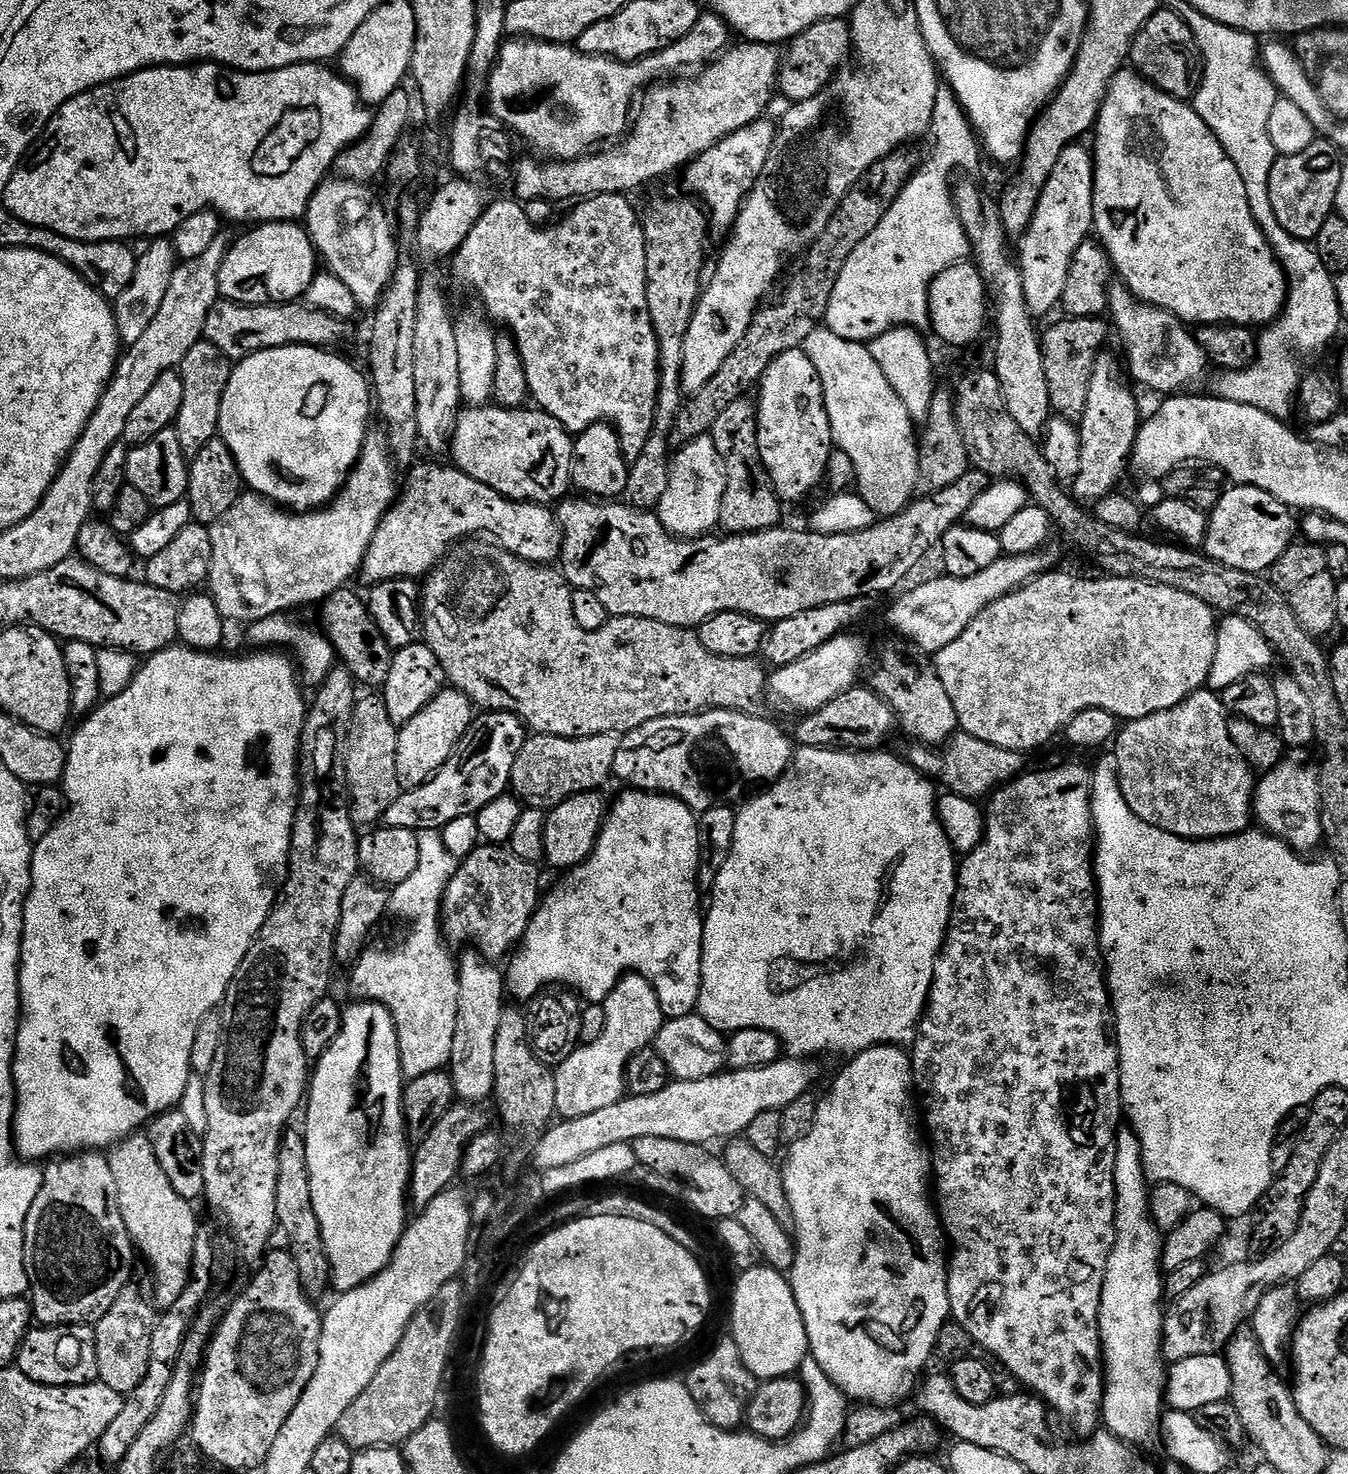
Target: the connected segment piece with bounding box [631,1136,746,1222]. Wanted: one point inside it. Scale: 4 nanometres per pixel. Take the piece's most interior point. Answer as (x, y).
(713, 1192)

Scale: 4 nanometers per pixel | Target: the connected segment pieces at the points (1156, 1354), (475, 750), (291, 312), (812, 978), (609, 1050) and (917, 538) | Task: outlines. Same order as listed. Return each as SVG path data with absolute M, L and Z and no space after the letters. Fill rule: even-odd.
M1121 1127L1116 1133L1116 1157L1114 1158L1114 1186L1116 1187L1116 1241L1106 1266L1106 1278L1102 1286L1100 1303L1100 1346L1104 1349L1104 1410L1102 1424L1105 1429L1127 1444L1141 1446L1152 1435L1157 1435L1158 1425L1165 1407L1164 1381L1166 1361L1162 1350L1164 1337L1164 1313L1166 1297L1162 1261L1164 1236L1156 1225L1156 1217L1150 1210L1150 1181L1144 1173L1142 1146L1131 1127Z
M484 710L473 719L472 723L463 729L460 743L456 745L452 756L440 767L422 786L401 791L399 798L386 810L382 821L385 828L397 828L398 830L410 830L411 832L423 832L425 828L441 830L456 818L467 815L476 816L478 812L490 802L505 795L512 783L512 771L514 762L522 750L522 746L528 741L530 732L523 720L512 712L494 712Z
M221 298L210 314L206 314L203 339L218 346L232 362L239 362L262 350L289 348L292 344L328 350L343 338L344 328L345 321L317 308L310 308L304 302L237 304L235 300Z
M801 747L792 757L792 766L786 775L771 785L761 796L756 796L743 809L736 813L736 825L734 826L734 838L732 849L717 874L714 886L710 889L712 905L707 905L704 917L704 933L702 934L702 990L700 991L699 1015L710 1022L717 1030L725 1034L731 1034L743 1028L761 1028L770 1030L779 1038L781 1045L786 1049L787 1055L792 1058L816 1058L819 1052L841 1052L844 1058L851 1058L865 1048L876 1048L879 1044L895 1044L908 1046L915 1041L920 1017L923 1016L928 1006L928 995L934 982L934 970L936 960L940 956L940 948L944 944L944 937L948 930L950 919L950 900L956 896L956 877L958 875L958 856L952 850L952 843L940 824L938 811L938 792L932 789L933 781L913 768L907 759L891 756L888 750L873 750L871 752L853 752L851 750L837 750L835 748L809 748Z
M635 974L625 976L603 1005L606 1030L602 1030L602 1038L598 1038L598 1042L580 1044L574 1054L555 1069L556 1110L565 1120L594 1114L624 1099L630 1058L655 1041L666 1019L652 984Z
M970 470L962 474L958 482L950 482L950 486L942 490L913 499L897 516L881 519L861 532L818 534L777 526L761 532L709 534L694 540L672 535L652 510L634 508L627 502L565 498L555 509L556 521L564 535L558 564L569 585L573 589L590 590L590 594L596 595L602 606L606 606L609 617L641 616L654 622L666 622L666 626L693 630L699 629L700 624L714 614L723 612L741 612L765 622L775 622L834 602L873 598L883 592L895 593L895 588L927 558L928 551L939 545L946 530L965 519L974 500L991 483L991 477L984 472Z

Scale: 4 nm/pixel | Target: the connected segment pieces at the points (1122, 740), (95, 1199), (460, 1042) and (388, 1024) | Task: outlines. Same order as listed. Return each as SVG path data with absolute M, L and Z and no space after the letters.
M1201 690L1190 694L1190 698L1186 698L1170 710L1162 710L1158 714L1150 714L1146 718L1127 721L1119 729L1114 741L1114 755L1120 771L1120 789L1126 798L1126 806L1130 806L1130 810L1134 810L1134 814L1138 814L1138 818L1142 818L1142 822L1150 822L1150 826L1158 826L1158 830L1166 830L1170 834L1181 836L1187 840L1219 840L1222 836L1236 836L1240 832L1249 831L1254 820L1252 801L1258 780L1254 775L1254 769L1248 765L1246 758L1238 750L1238 746L1234 746L1234 738L1230 738L1229 719L1229 713L1224 711L1224 703L1220 701L1219 695L1211 690Z
M96 1150L64 1154L44 1168L42 1190L26 1214L24 1261L30 1285L30 1303L35 1319L44 1326L58 1324L95 1325L114 1306L118 1294L129 1287L132 1276L134 1245L122 1222L118 1206L118 1186L110 1171L107 1155Z
M468 950L458 960L460 989L458 990L458 1026L454 1026L454 1050L450 1061L450 1071L454 1090L461 1101L483 1105L484 1099L491 1097L496 1090L494 1082L494 1037L498 1035L498 1022L502 1022L502 1014L506 1007L506 976L496 969L495 963L489 962L475 950Z
M356 1002L360 1004L347 1005L344 1008L344 1021L342 1022L342 1030L338 1034L338 1038L334 1038L334 1042L330 1046L330 1050L326 1050L326 1054L321 1060L315 1061L314 1071L310 1076L310 1083L308 1091L306 1093L306 1112L308 1108L308 1117L304 1120L302 1125L302 1131L304 1133L304 1141L306 1142L306 1166L310 1166L310 1194L314 1198L314 1214L318 1214L318 1226L322 1226L322 1238L326 1242L326 1254L330 1258L330 1266L332 1267L332 1283L331 1287L335 1289L337 1293L349 1292L354 1290L358 1286L362 1286L367 1280L373 1280L379 1272L383 1270L386 1265L392 1263L392 1255L394 1250L398 1246L398 1242L402 1238L404 1229L408 1227L410 1223L410 1185L412 1183L412 1157L414 1155L413 1145L408 1145L408 1132L409 1129L406 1127L406 1121L404 1118L404 1085L406 1083L406 1077L402 1070L402 1062L400 1061L400 1047L398 1046L398 1030L394 1026L394 1018L390 1014L390 1010L386 1010L384 1004L374 1004L371 1002Z

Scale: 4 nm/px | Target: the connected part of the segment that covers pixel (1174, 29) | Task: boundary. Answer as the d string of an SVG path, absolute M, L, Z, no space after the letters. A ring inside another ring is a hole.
M1155 12L1150 22L1142 26L1132 43L1130 64L1155 88L1160 88L1166 94L1185 102L1195 97L1204 80L1204 56L1190 26L1186 26L1186 22L1177 12Z

